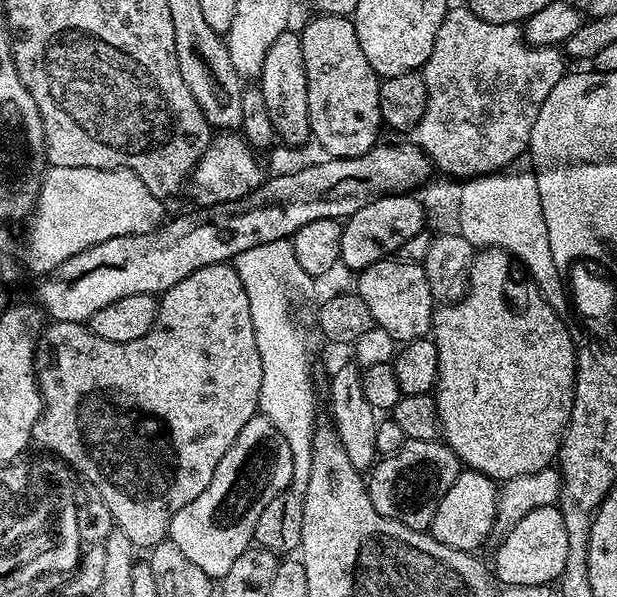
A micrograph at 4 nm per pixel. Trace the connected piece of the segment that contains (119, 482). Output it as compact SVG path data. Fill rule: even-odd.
M230 262L205 265L189 277L177 281L177 285L162 292L159 299L159 312L155 324L145 333L145 337L137 337L137 341L105 341L105 337L97 337L87 323L48 322L39 333L39 341L35 344L35 379L39 382L39 392L43 398L43 413L33 425L31 438L36 448L50 453L68 463L79 472L84 480L96 487L104 499L104 505L111 510L114 526L133 541L137 549L150 549L168 538L167 530L171 518L189 501L201 497L213 481L213 473L217 473L217 465L221 457L237 441L237 433L245 429L247 422L255 416L259 409L261 397L261 353L257 349L257 337L253 333L253 313L249 313L249 297L245 293L245 285L241 285L241 277Z

